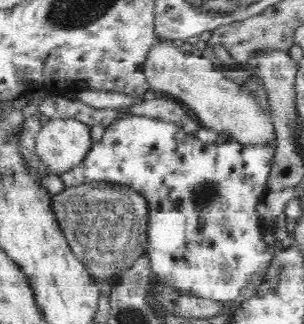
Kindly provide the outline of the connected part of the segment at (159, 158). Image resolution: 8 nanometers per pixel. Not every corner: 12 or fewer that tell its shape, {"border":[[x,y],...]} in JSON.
{"border":[[127,112],[65,187],[147,200],[159,284],[237,301],[276,145]]}

